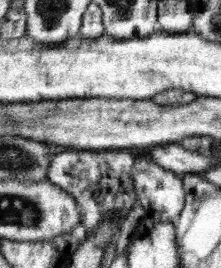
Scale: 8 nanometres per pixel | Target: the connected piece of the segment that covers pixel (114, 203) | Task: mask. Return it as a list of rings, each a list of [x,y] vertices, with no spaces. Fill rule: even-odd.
[[[128,149],[75,151],[69,150],[52,155],[51,165],[46,178],[53,184],[60,185],[77,199],[81,209],[81,224],[85,232],[97,230],[101,220],[107,214],[119,214],[124,221],[137,200],[132,181],[134,152]]]

